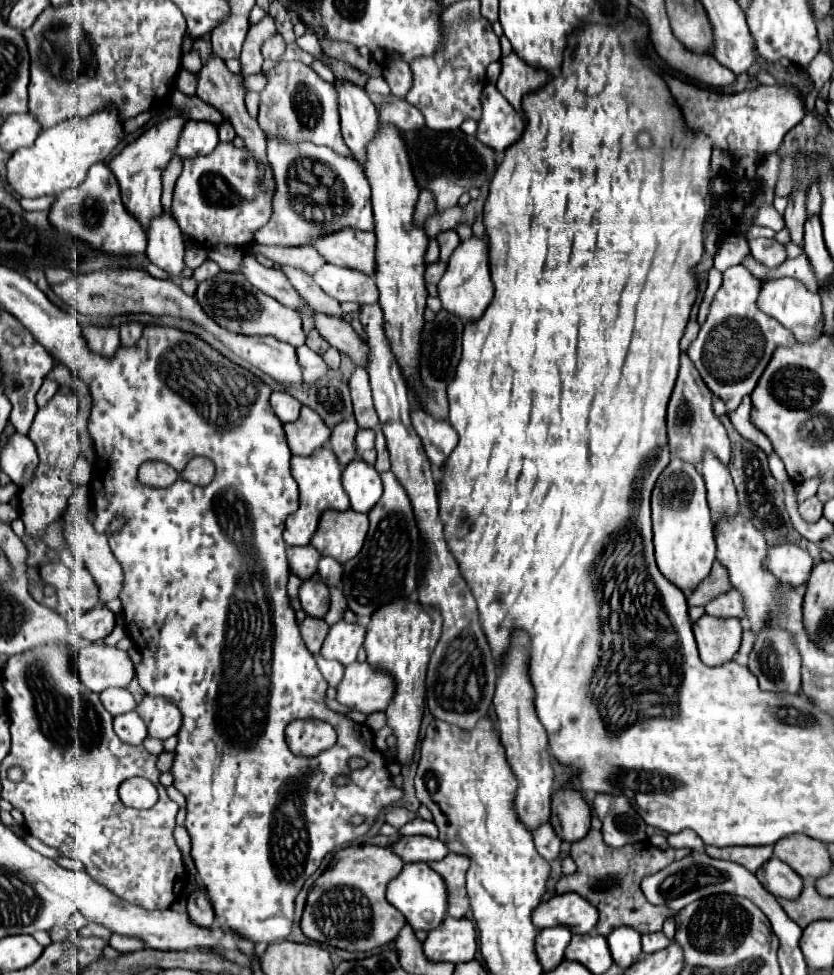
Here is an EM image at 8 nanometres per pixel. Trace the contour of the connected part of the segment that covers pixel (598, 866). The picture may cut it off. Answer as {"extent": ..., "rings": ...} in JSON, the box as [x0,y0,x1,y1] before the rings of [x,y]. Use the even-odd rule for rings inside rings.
{"extent":[555,829,689,937],"rings":[[[589,829],[589,833],[575,841],[571,845],[571,857],[577,863],[577,871],[573,875],[561,875],[561,879],[555,885],[557,893],[577,893],[583,899],[587,899],[593,907],[599,911],[599,921],[595,925],[595,933],[607,937],[615,927],[633,927],[635,931],[643,933],[653,933],[661,931],[663,921],[671,915],[671,909],[665,905],[651,905],[643,891],[641,891],[641,881],[645,875],[651,875],[669,863],[683,859],[689,851],[687,849],[667,849],[661,851],[651,843],[635,843],[631,847],[611,847],[603,841],[601,831]]]}

